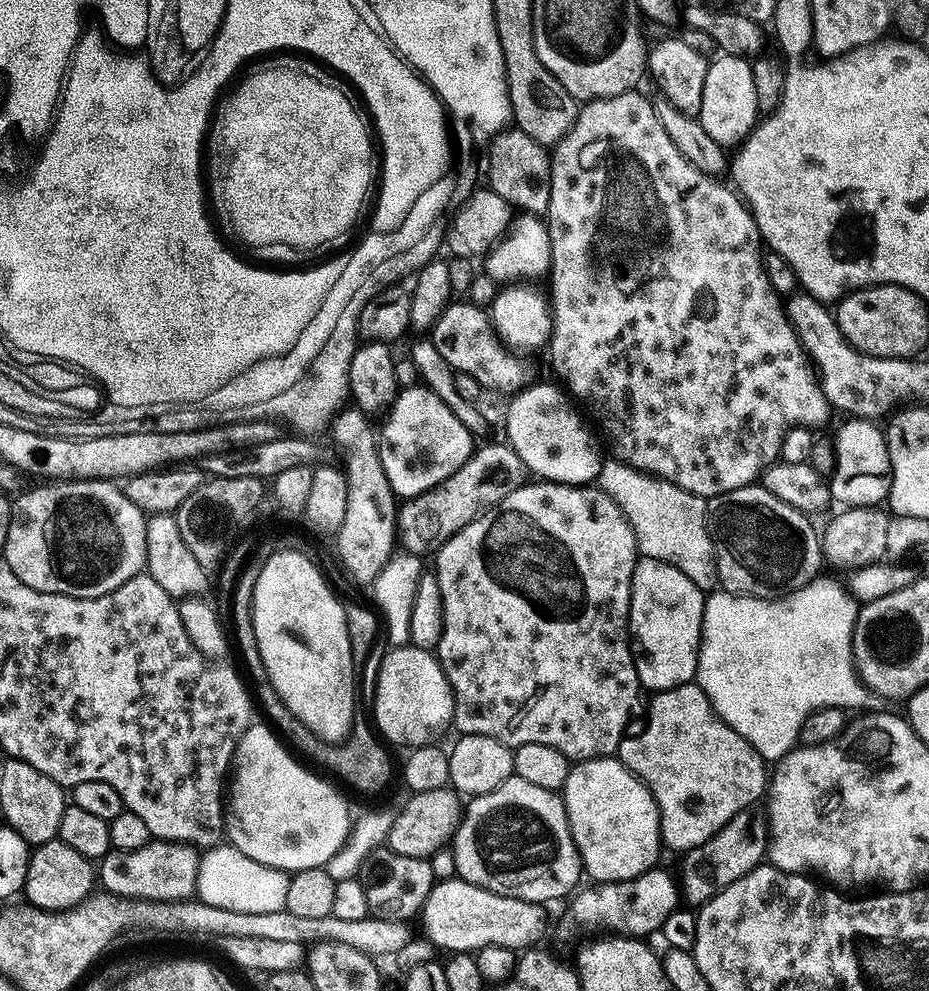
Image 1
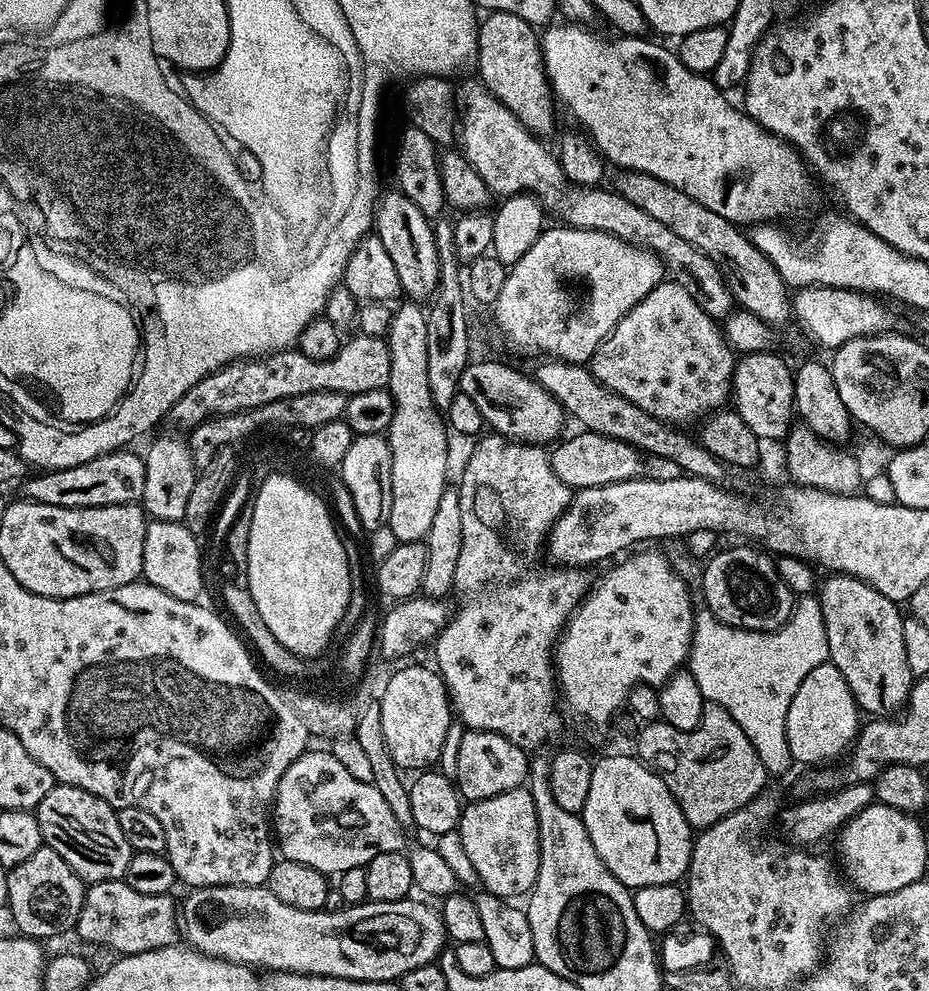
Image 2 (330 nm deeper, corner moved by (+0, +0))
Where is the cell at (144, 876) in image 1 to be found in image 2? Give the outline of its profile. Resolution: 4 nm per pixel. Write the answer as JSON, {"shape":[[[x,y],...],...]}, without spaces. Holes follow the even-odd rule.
{"shape":[[[123,878],[97,880],[87,885],[75,935],[80,935],[88,944],[105,944],[121,956],[170,946],[178,940],[178,904],[172,899],[171,895],[138,894]]]}

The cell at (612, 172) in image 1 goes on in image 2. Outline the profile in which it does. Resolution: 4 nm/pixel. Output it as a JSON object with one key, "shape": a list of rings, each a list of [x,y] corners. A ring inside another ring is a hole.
{"shape":[[[672,278],[650,290],[642,302],[638,302],[614,326],[614,330],[598,346],[592,355],[590,370],[602,386],[622,394],[634,406],[642,406],[646,414],[668,424],[688,426],[703,421],[708,413],[723,409],[732,395],[732,371],[736,369],[738,356],[724,340],[721,325],[713,320],[702,306],[698,306],[695,295],[688,292]]]}

